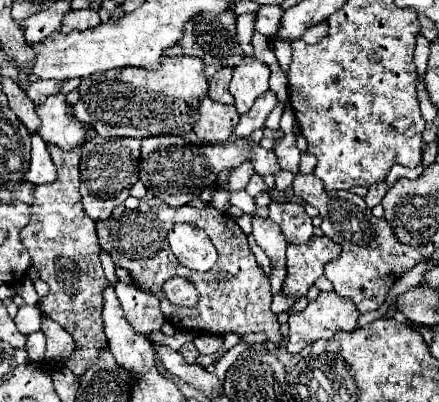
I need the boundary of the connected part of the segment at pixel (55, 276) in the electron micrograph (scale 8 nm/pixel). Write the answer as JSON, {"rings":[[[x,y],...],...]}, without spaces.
{"rings":[[[48,144],[52,162],[58,168],[58,180],[54,184],[36,186],[32,218],[28,226],[22,228],[20,238],[26,246],[32,266],[38,276],[50,286],[50,292],[38,302],[38,308],[44,316],[58,322],[74,338],[74,352],[70,356],[68,368],[82,380],[88,368],[102,350],[108,348],[108,338],[104,334],[102,320],[102,292],[110,284],[100,266],[100,244],[96,236],[96,222],[86,216],[80,196],[80,148],[62,152],[56,144]]]}

